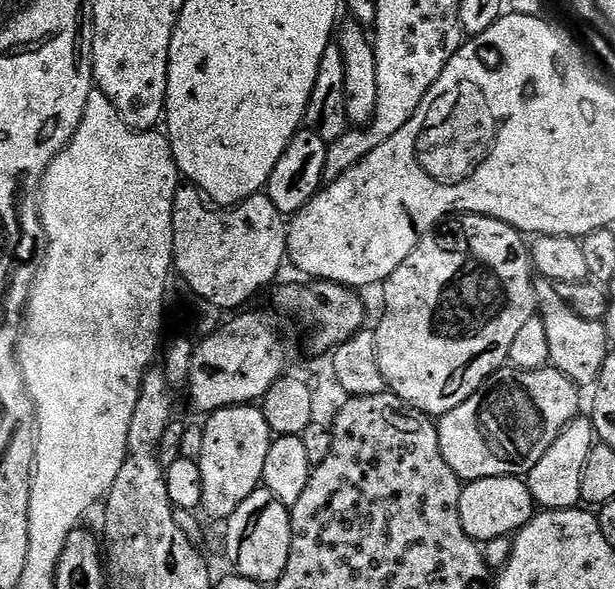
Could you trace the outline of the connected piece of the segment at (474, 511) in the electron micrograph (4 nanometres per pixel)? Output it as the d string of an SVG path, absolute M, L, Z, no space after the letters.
M516 475L475 479L466 482L461 488L459 517L463 521L463 529L472 539L482 544L489 543L492 539L501 539L504 535L512 536L523 525L527 525L534 514L535 504L528 482Z

